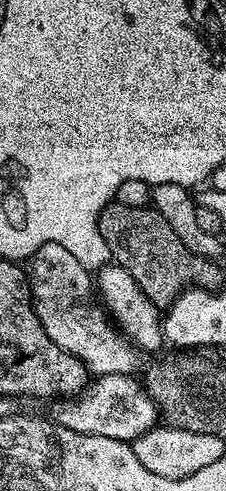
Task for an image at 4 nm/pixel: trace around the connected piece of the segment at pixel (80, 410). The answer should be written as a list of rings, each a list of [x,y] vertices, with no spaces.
[[[107,374],[90,382],[85,389],[72,397],[56,400],[50,416],[54,422],[73,432],[84,435],[110,437],[132,443],[143,433],[156,426],[159,421],[159,408],[156,400],[145,391],[144,387],[132,374]]]

